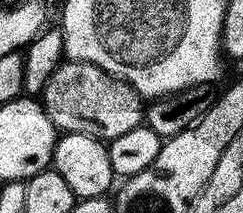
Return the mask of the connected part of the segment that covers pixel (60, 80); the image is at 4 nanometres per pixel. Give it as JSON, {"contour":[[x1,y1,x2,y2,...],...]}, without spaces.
{"contour":[[61,61,44,84,42,105,57,131,90,136,102,143,138,128,146,118,146,102,129,82,89,62]]}

